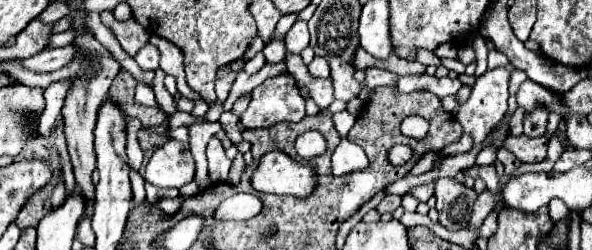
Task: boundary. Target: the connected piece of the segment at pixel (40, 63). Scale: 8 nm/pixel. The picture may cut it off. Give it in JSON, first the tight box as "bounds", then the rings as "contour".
{"bounds":[16,46,76,72],"contour":[[[64,46],[64,48],[54,48],[54,50],[44,50],[44,52],[38,52],[34,58],[26,58],[26,60],[16,60],[22,68],[26,70],[32,70],[32,72],[52,72],[52,70],[58,70],[62,68],[64,64],[68,64],[68,60],[76,56],[76,48],[74,46]]]}

